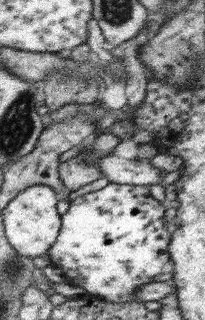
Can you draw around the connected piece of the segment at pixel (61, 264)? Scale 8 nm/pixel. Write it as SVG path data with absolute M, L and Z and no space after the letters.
M109 183L104 188L100 190L96 190L94 192L89 192L82 196L77 197L77 199L71 201L70 209L62 215L62 231L60 232L58 242L54 243L54 246L48 251L49 258L51 259L51 263L55 267L59 267L64 273L64 277L71 284L75 286L84 287L87 293L101 297L102 299L107 300L111 303L125 303L136 300L136 291L145 284L155 282L155 277L157 275L161 275L163 273L163 269L165 269L165 265L172 261L172 257L170 254L170 244L171 239L173 239L173 230L174 225L170 225L165 222L165 210L168 208L167 203L162 203L161 201L157 201L157 199L153 199L151 197L151 191L149 191L149 186L141 186L141 185L127 185L123 183Z

